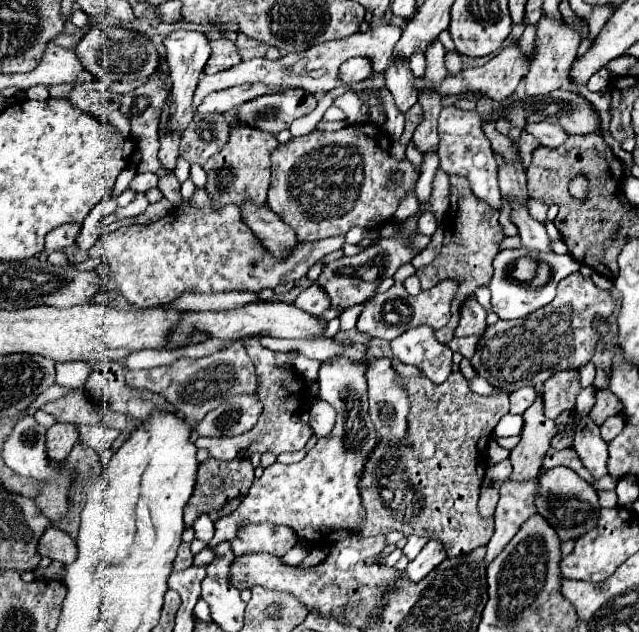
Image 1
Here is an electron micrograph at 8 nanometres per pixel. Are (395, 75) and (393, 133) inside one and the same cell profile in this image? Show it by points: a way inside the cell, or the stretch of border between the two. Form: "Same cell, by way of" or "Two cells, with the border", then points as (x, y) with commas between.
Two cells, with the border (385, 88), (391, 93), (391, 96), (394, 98), (394, 103), (396, 104), (398, 111), (401, 114), (404, 114)

